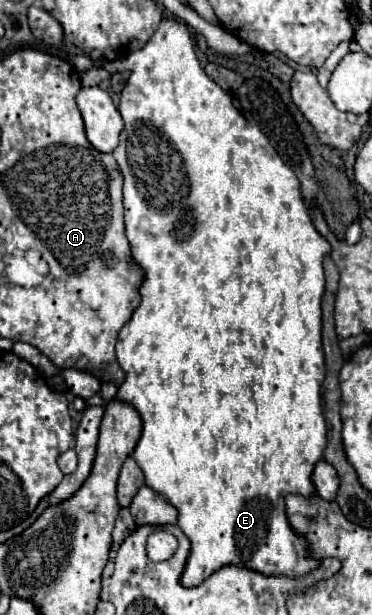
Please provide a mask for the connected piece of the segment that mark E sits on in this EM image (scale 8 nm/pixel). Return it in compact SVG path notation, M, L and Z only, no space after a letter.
M163 19L157 33L149 39L149 43L139 49L139 51L133 51L129 57L122 59L116 59L114 61L107 62L105 66L106 70L129 70L131 71L131 77L121 93L121 103L119 103L119 113L125 121L125 129L121 133L121 143L119 147L113 151L117 163L119 163L119 169L125 177L125 185L123 185L123 203L125 203L125 227L127 227L127 239L129 239L129 245L131 245L131 255L133 259L141 265L141 269L145 271L145 281L141 285L141 303L139 307L135 309L135 313L131 315L131 319L123 325L123 329L119 331L119 339L117 339L117 347L131 347L131 369L127 371L129 375L125 375L125 381L123 385L119 387L115 399L117 401L123 401L123 403L129 403L131 407L137 409L141 421L143 421L143 435L133 451L133 459L139 463L139 467L143 469L145 473L145 483L157 491L159 495L163 495L175 509L177 509L177 527L189 537L191 541L191 551L189 551L189 557L187 557L187 563L185 563L185 569L181 573L181 585L183 587L197 587L201 585L211 573L219 571L221 567L225 565L235 565L235 567L245 567L249 571L257 571L261 575L285 575L285 577L303 577L311 571L315 571L321 561L315 559L311 555L311 547L309 547L309 541L305 539L305 535L297 533L289 521L287 521L287 511L285 511L285 495L289 493L295 493L295 495L303 495L303 497L311 497L315 493L315 485L313 485L313 467L315 463L323 457L323 449L327 445L327 425L325 425L325 417L323 417L323 405L321 405L321 383L325 379L325 357L323 352L323 345L321 345L321 297L323 297L325 291L325 274L323 268L323 257L331 251L327 239L313 227L313 221L311 221L311 215L303 203L303 195L301 195L301 185L299 185L299 179L295 177L295 173L281 161L281 157L277 155L277 151L271 147L271 143L267 141L267 137L261 133L261 129L257 127L257 122L253 115L247 111L247 117L245 111L240 108L233 97L229 93L225 93L213 79L209 79L203 71L203 67L199 65L197 61L197 55L195 55L195 49L193 49L193 41L191 41L191 33L187 29L187 25L183 21L177 21L177 19Z

